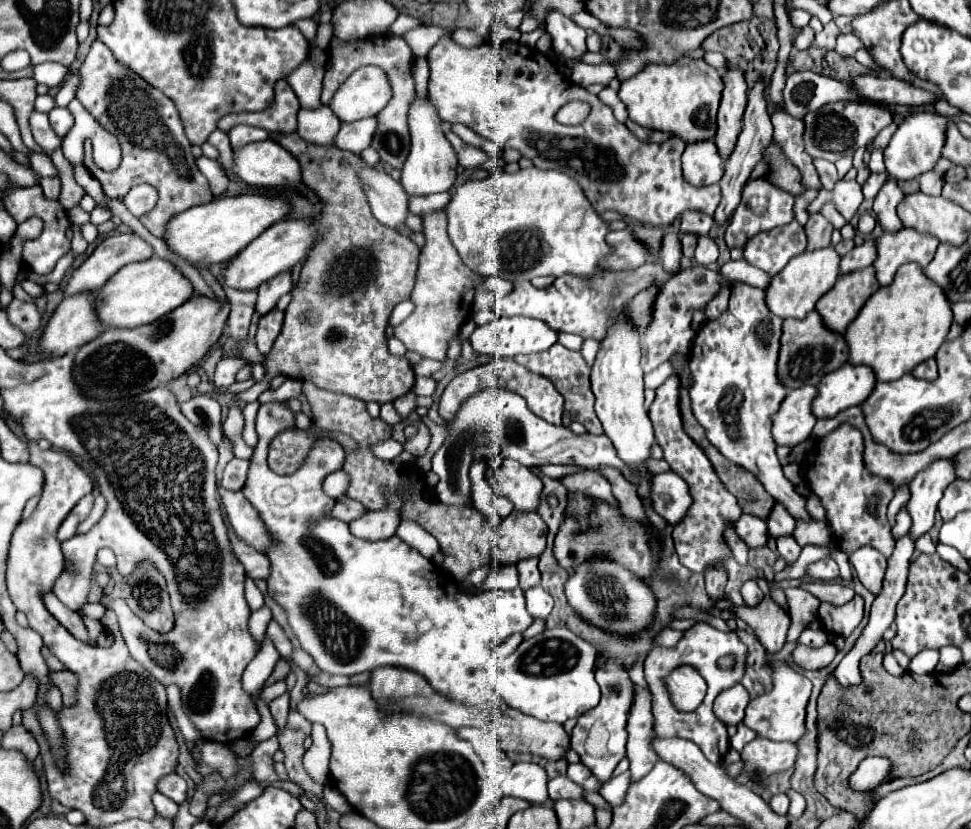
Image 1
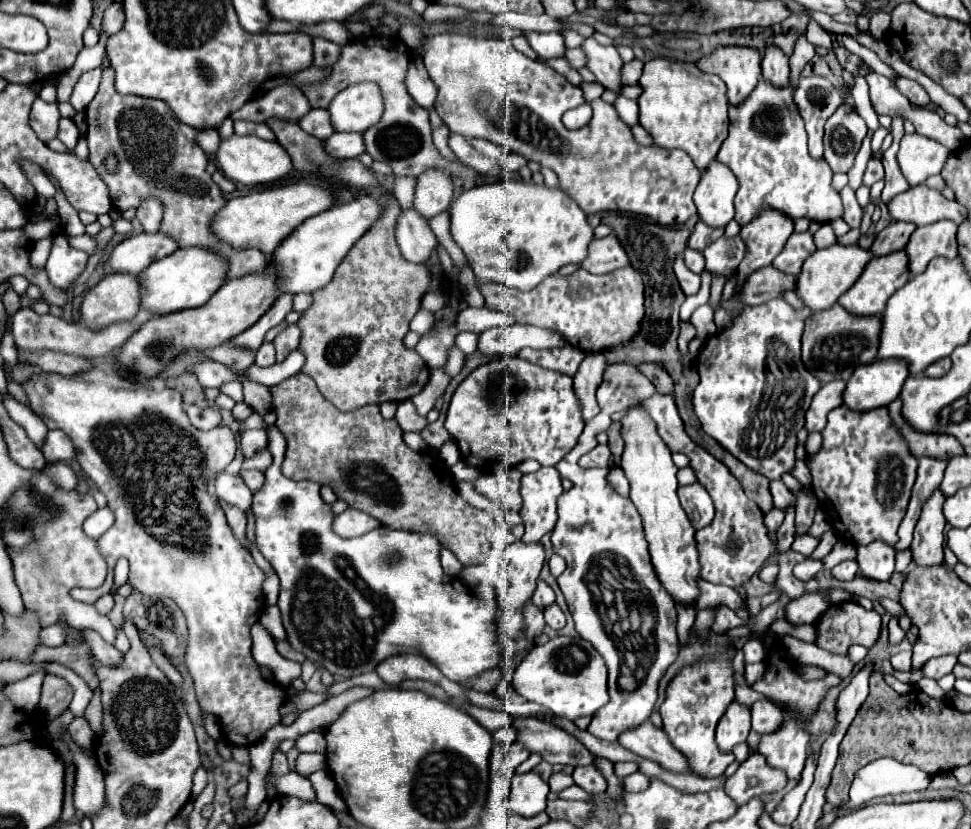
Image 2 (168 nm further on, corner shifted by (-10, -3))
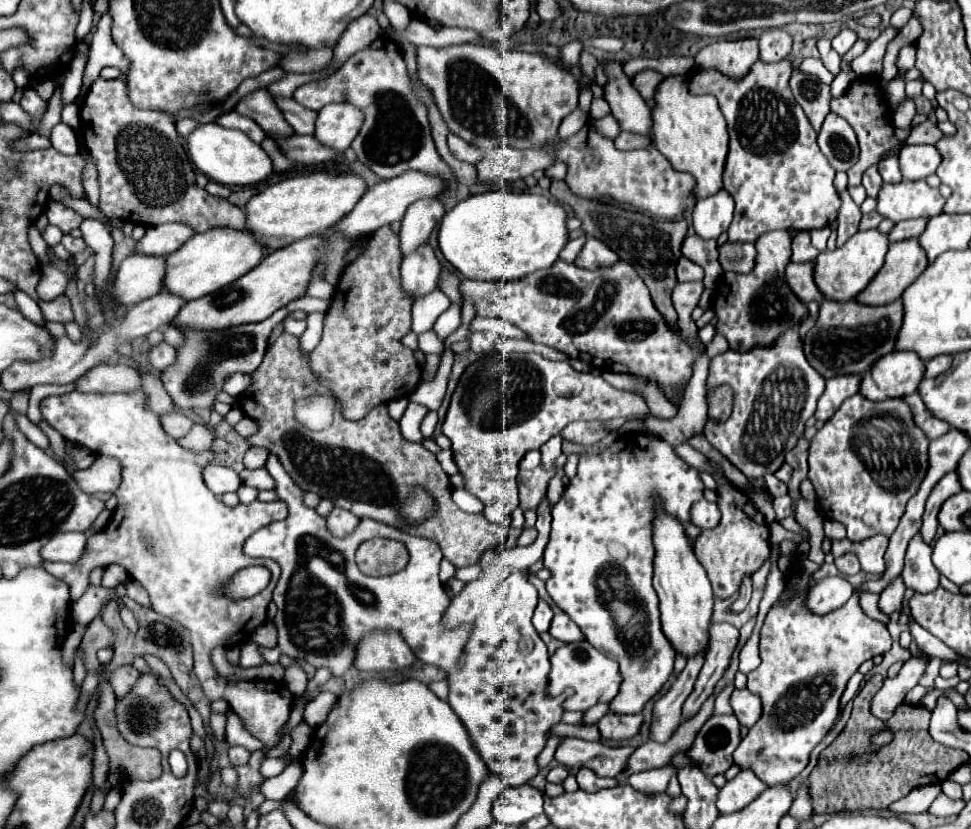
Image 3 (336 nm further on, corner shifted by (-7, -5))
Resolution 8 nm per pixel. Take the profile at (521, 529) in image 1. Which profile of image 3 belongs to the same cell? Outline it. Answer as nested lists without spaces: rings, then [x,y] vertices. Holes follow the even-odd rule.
[[[521,572],[509,576],[473,622],[469,640],[457,662],[457,672],[447,674],[449,706],[467,728],[469,740],[473,742],[479,758],[485,762],[487,770],[501,776],[509,786],[527,784],[537,776],[537,756],[545,748],[551,728],[561,722],[565,712],[561,698],[549,698],[549,694],[545,694],[545,684],[549,680],[549,652],[531,624],[537,600],[535,586]]]

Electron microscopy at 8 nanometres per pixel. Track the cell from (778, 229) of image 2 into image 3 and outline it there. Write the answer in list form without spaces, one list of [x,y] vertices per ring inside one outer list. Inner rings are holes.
[[[769,232],[757,242],[757,264],[749,274],[735,274],[735,282],[725,282],[721,300],[715,302],[715,332],[725,336],[731,350],[745,352],[753,346],[769,346],[787,330],[797,330],[809,318],[807,304],[801,302],[785,282],[785,266],[791,262],[791,234]]]

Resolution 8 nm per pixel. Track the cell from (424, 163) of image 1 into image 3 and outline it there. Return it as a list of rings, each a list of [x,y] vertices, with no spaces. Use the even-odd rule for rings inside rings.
[[[437,198],[417,200],[409,206],[399,232],[399,248],[403,256],[413,254],[419,246],[427,244],[429,234],[443,218],[443,204]]]

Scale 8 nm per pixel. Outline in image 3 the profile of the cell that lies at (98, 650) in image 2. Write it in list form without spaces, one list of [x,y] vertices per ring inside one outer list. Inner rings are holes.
[[[121,666],[119,670],[115,670],[115,674],[111,676],[111,686],[115,690],[115,696],[123,698],[123,694],[129,694],[137,678],[139,678],[139,670],[133,666]]]

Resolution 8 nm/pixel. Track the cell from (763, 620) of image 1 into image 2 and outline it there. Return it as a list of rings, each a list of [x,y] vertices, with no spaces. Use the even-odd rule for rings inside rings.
[[[810,592],[800,598],[794,598],[792,602],[786,604],[784,608],[784,618],[792,626],[802,626],[802,624],[816,624],[820,616],[830,608],[826,592]]]

